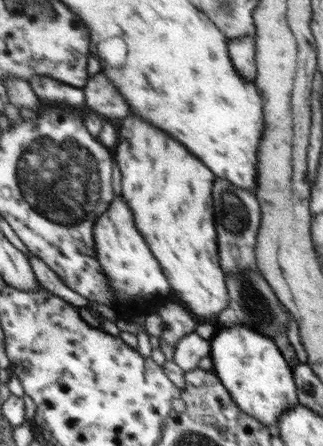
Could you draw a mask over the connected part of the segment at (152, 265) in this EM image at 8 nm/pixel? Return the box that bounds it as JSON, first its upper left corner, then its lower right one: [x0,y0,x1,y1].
[95,196,171,307]

